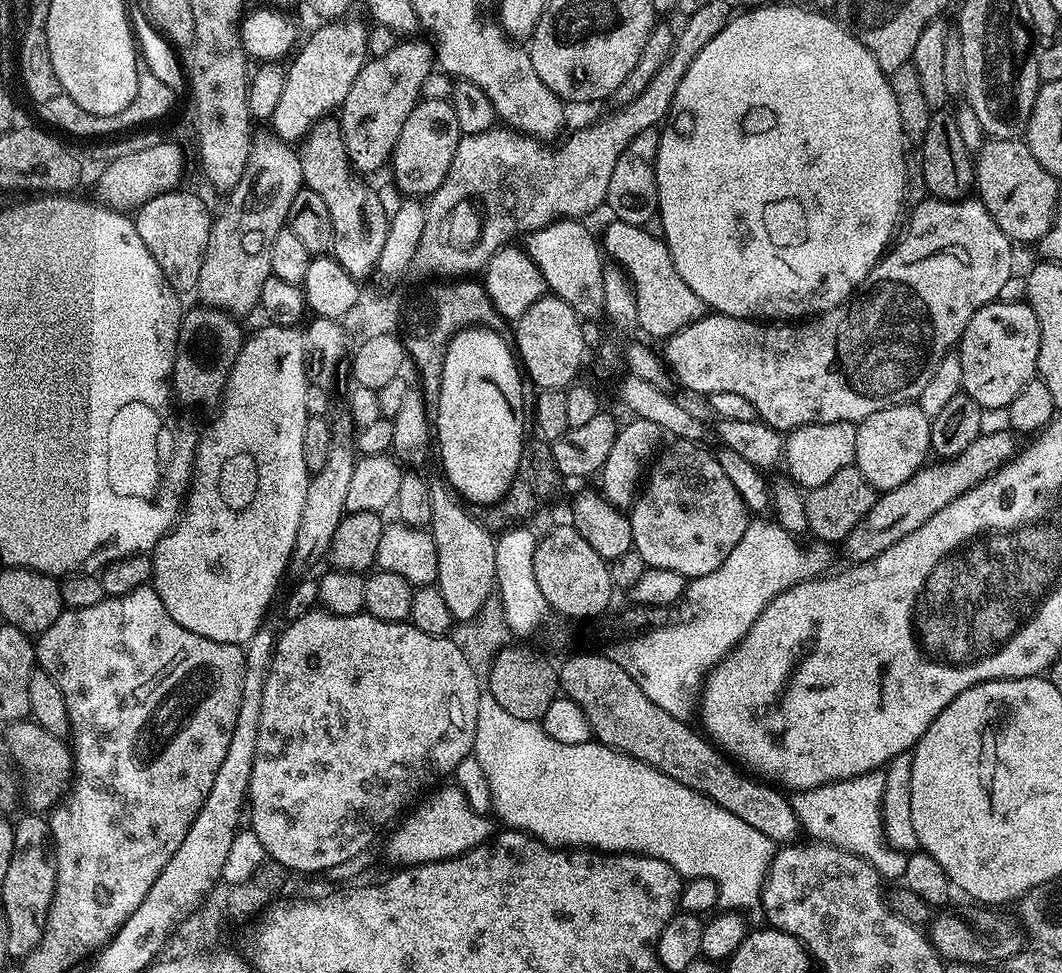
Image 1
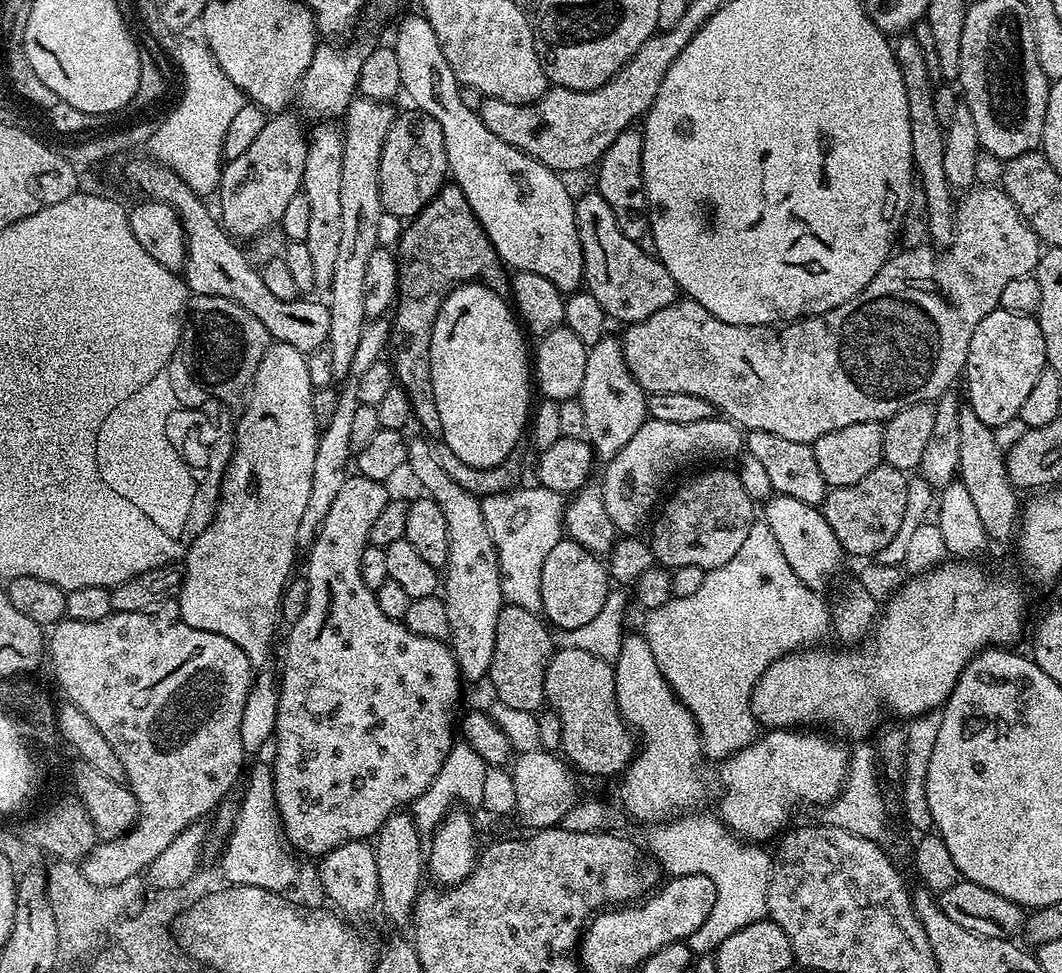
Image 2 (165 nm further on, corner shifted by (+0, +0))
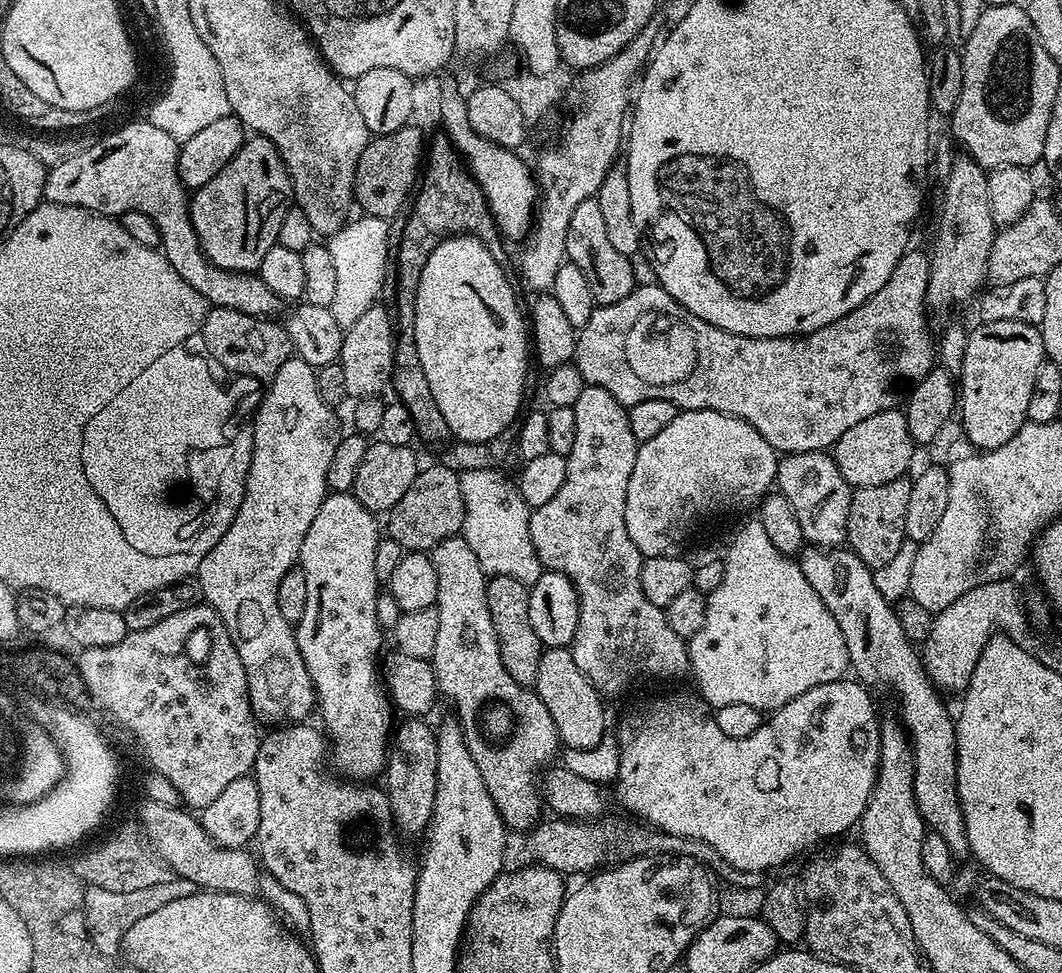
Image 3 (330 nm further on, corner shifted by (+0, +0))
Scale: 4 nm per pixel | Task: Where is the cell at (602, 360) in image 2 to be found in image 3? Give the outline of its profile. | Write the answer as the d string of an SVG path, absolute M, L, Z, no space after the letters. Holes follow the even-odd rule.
M593 384L587 385L578 402L571 406L577 423L574 450L568 455L566 482L562 482L558 494L546 502L546 506L535 509L530 518L530 538L541 565L549 572L561 572L574 582L578 590L580 613L578 630L574 634L570 651L578 670L605 698L620 696L639 680L676 680L688 676L688 645L685 637L674 634L668 621L668 613L654 606L642 592L642 566L645 557L630 538L626 528L626 488L630 486L630 473L634 471L634 458L638 441L630 431L628 408L610 394Z

